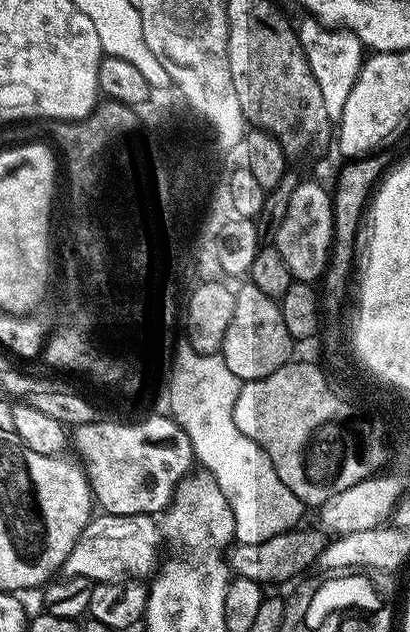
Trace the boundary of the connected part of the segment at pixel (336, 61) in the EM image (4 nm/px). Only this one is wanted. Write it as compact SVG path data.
M301 18L300 28L295 28L296 42L299 44L312 76L316 79L318 89L322 93L322 101L326 101L326 113L329 117L338 117L346 97L360 72L360 66L366 58L366 48L354 33L339 27L326 27L317 19Z

